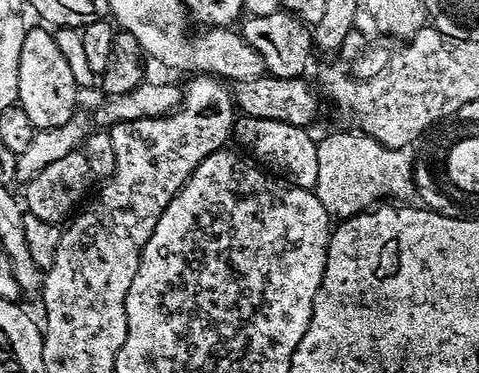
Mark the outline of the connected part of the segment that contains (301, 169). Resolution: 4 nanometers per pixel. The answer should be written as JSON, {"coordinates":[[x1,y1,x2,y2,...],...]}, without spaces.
{"coordinates":[[242,114,233,124,232,138,235,141,237,139,236,146,242,152,248,153,274,176,280,177,294,187,313,189,316,188,319,177,319,153,317,139,309,134,310,132,304,127,287,125,283,121,263,121,259,117]]}

